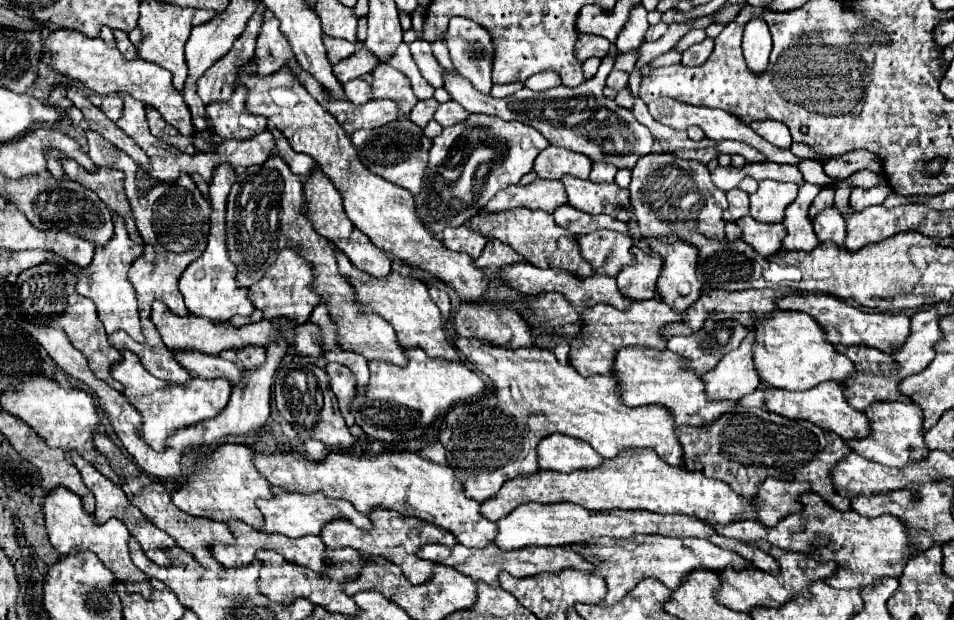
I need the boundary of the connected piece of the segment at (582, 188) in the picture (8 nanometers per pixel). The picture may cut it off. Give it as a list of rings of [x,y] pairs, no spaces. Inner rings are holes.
[[[562,176],[560,180],[566,188],[566,198],[572,208],[588,214],[608,214],[616,220],[628,222],[628,190],[618,188],[614,182],[592,184],[590,180],[580,180],[576,176]]]

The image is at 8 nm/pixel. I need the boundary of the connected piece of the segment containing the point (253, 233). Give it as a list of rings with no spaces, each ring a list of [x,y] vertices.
[[[272,154],[262,166],[250,166],[238,174],[232,184],[226,206],[226,238],[230,260],[238,266],[238,284],[250,288],[264,276],[268,264],[276,260],[278,252],[286,246],[296,248],[306,260],[316,266],[316,280],[312,288],[328,304],[328,312],[338,324],[342,348],[360,352],[366,360],[384,360],[396,366],[406,366],[406,350],[398,344],[392,324],[376,314],[360,312],[360,302],[346,276],[340,274],[336,250],[330,240],[320,236],[304,212],[304,182],[296,176],[278,154]]]

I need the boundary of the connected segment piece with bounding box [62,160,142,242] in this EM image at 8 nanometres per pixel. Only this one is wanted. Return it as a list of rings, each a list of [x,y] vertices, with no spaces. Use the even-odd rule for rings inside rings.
[[[62,160],[62,166],[70,180],[82,184],[84,188],[94,190],[98,194],[98,198],[108,204],[108,208],[112,208],[116,214],[120,214],[126,220],[126,228],[128,228],[132,240],[142,242],[138,228],[136,228],[136,220],[132,216],[130,202],[124,192],[124,174],[120,170],[98,168],[96,172],[84,172],[84,168],[80,168],[74,160]]]

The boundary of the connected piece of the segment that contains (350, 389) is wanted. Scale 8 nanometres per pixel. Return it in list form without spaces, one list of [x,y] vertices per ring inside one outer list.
[[[328,362],[326,364],[326,372],[328,372],[328,378],[330,378],[330,386],[338,398],[338,406],[340,406],[340,412],[346,420],[348,426],[354,426],[354,416],[352,416],[352,398],[354,398],[354,376],[348,368],[336,364],[336,362]]]

